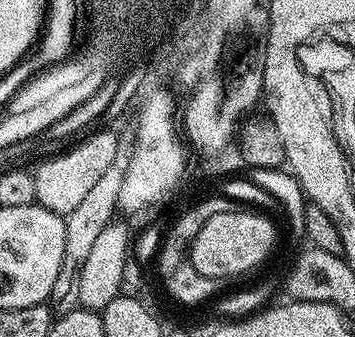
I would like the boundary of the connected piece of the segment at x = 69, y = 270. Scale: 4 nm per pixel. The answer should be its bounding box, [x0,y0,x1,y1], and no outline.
[47,127,135,317]

